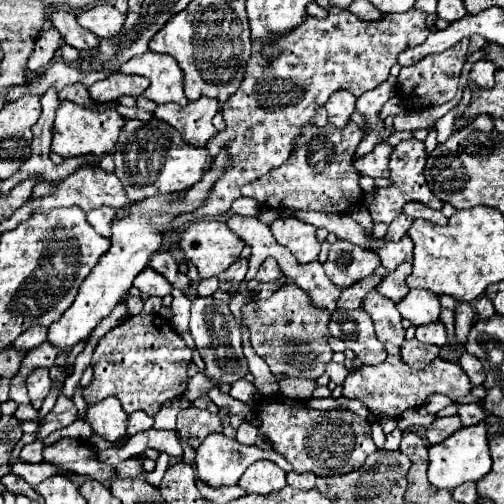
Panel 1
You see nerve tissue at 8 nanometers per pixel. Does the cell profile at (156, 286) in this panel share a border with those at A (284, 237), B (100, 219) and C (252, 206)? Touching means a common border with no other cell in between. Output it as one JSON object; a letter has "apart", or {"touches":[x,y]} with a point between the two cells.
{"A":"apart","B":"apart","C":"apart"}

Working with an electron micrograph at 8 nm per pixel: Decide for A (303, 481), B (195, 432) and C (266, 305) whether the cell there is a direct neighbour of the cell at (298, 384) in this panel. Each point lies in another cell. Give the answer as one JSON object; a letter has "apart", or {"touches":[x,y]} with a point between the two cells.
{"A":"apart","B":"apart","C":{"touches":[301,376]}}

